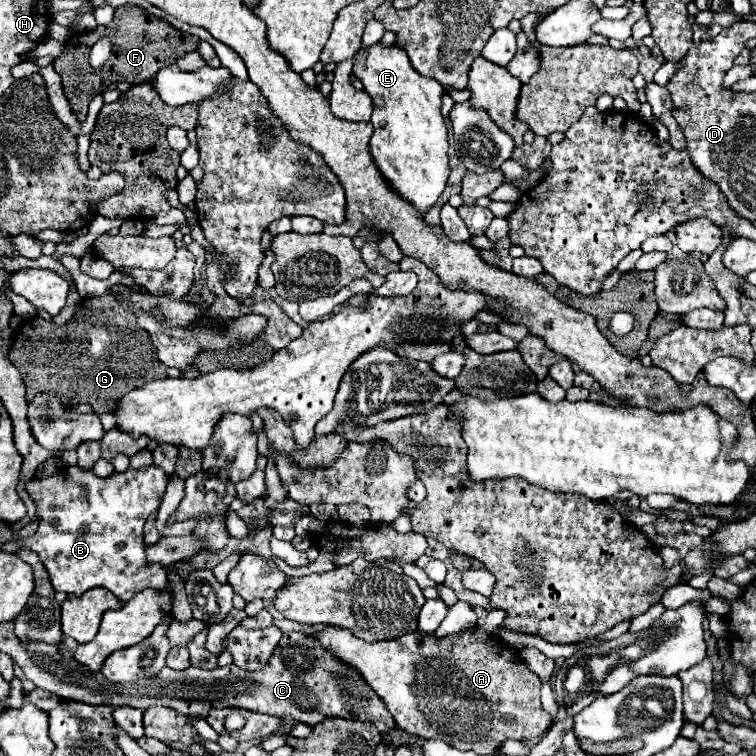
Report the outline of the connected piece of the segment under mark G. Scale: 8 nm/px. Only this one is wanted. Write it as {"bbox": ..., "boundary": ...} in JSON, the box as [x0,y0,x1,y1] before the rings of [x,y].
{"bbox":[8,292,168,414],"boundary":[[[108,292],[102,296],[84,298],[76,314],[64,326],[56,326],[54,322],[40,316],[26,320],[14,334],[14,344],[8,358],[24,378],[28,400],[32,400],[40,392],[54,392],[66,408],[86,402],[98,414],[112,412],[122,396],[126,396],[134,388],[144,386],[150,380],[166,378],[168,372],[168,366],[162,364],[154,352],[154,344],[150,344],[148,332],[138,328],[134,316],[130,316],[130,312],[126,312]]]}

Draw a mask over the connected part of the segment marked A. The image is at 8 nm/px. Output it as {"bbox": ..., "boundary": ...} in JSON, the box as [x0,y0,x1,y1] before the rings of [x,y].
{"bbox":[312,626,552,754],"boundary":[[[324,626],[324,630],[312,634],[312,638],[328,648],[334,658],[358,670],[364,682],[386,702],[396,724],[408,734],[442,740],[458,750],[494,754],[496,748],[508,738],[534,740],[552,726],[552,716],[540,704],[540,678],[522,662],[518,650],[508,648],[506,642],[486,634],[482,628],[464,630],[444,638],[414,630],[394,640],[370,644],[356,638],[346,628]]]}

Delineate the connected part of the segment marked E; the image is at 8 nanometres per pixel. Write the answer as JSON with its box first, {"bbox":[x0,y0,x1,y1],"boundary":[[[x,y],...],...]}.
{"bbox":[352,42,450,214],"boundary":[[[376,42],[368,48],[360,48],[352,60],[354,60],[352,74],[364,84],[364,90],[370,94],[370,98],[374,102],[374,112],[372,112],[372,120],[370,120],[374,126],[374,134],[370,138],[370,148],[372,148],[372,156],[378,164],[378,170],[384,172],[384,178],[396,188],[396,192],[402,194],[402,198],[414,202],[418,212],[424,214],[444,192],[446,182],[448,182],[448,172],[450,172],[448,170],[446,126],[444,126],[442,114],[440,114],[444,88],[434,78],[414,72],[414,66],[410,64],[406,52],[402,52],[402,48],[396,44],[386,46],[382,42]]]}

